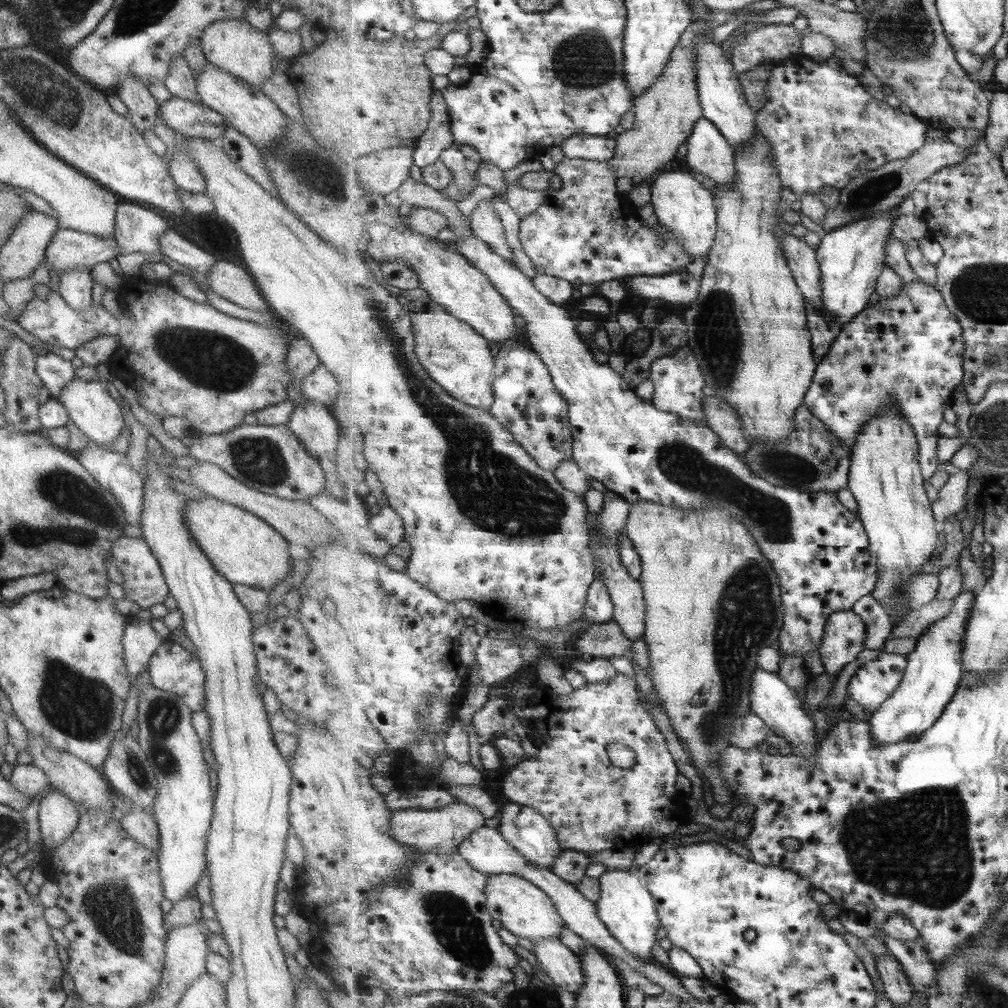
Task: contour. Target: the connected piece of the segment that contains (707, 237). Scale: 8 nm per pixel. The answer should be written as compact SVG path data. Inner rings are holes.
M681 168L665 171L661 176L650 183L651 203L654 207L657 220L666 226L672 235L683 244L683 249L689 253L690 260L710 259L713 244L718 239L718 208L716 198L699 180L696 180L691 171L685 172Z

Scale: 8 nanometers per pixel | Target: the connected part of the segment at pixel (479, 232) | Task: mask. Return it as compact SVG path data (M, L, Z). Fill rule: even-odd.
M491 199L479 204L471 214L472 232L495 251L495 254L515 264L515 254L507 242L501 218L491 205Z

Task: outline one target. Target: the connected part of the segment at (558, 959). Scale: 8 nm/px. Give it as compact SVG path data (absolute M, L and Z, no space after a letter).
M541 939L533 945L539 968L551 978L551 981L562 991L574 996L585 987L585 972L581 968L579 957L567 948L560 939Z

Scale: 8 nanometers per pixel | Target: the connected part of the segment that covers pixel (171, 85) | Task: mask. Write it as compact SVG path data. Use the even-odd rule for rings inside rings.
M172 56L170 69L163 84L172 98L189 100L193 103L200 102L193 72L183 56Z

